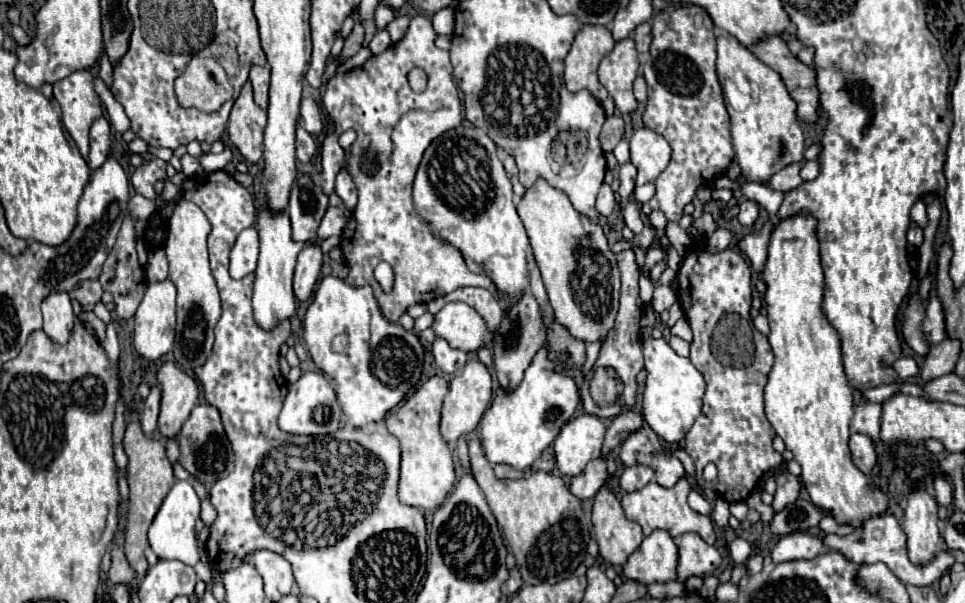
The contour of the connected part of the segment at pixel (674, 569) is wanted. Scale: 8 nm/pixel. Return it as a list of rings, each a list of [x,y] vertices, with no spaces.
[[[664,531],[650,533],[628,557],[624,575],[632,581],[652,585],[678,579],[678,545]]]

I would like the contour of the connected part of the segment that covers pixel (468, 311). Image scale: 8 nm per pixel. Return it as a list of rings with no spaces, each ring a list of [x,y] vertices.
[[[462,301],[448,303],[440,313],[436,313],[434,333],[448,341],[450,347],[472,353],[484,345],[486,323],[484,319]]]

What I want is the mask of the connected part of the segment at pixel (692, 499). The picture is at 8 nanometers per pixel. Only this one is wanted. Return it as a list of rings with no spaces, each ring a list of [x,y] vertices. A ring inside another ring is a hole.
[[[696,488],[691,489],[688,496],[688,503],[690,503],[690,507],[694,511],[698,511],[702,515],[710,515],[710,511],[712,511],[712,505],[706,501],[705,496]]]

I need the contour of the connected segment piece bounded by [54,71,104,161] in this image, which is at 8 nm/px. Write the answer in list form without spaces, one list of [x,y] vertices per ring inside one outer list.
[[[76,71],[54,83],[54,99],[62,107],[62,123],[76,141],[82,157],[88,161],[90,127],[102,117],[102,101],[94,89],[90,71]]]

